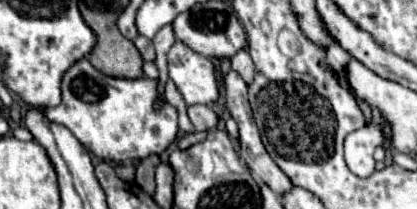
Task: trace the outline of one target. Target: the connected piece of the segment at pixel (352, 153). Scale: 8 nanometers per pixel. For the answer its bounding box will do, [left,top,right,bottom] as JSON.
[344,122,384,177]

